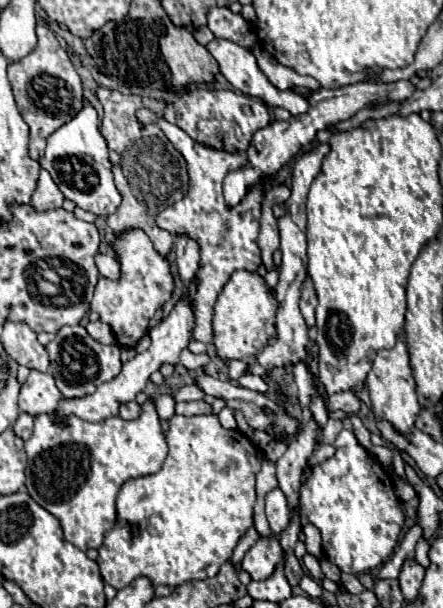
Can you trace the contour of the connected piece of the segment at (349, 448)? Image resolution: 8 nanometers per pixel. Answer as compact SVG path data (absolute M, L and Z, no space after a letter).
M343 428L335 442L335 454L327 458L325 462L317 464L311 470L311 476L299 486L299 520L301 526L313 524L321 532L321 548L329 562L339 566L341 572L349 574L363 574L369 570L375 570L381 566L395 550L401 528L405 524L405 512L401 502L397 500L393 492L393 480L387 474L387 470L359 444L355 438L355 432L349 428Z

